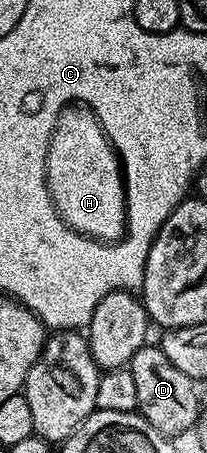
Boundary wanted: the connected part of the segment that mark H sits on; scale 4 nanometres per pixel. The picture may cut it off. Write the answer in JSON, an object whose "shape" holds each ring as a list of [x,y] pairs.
{"shape":[[[71,104],[66,106],[60,112],[60,116],[54,125],[54,131],[48,144],[46,153],[46,187],[50,193],[50,199],[54,201],[54,206],[58,210],[59,216],[66,222],[67,226],[86,235],[87,238],[96,238],[100,242],[116,242],[126,232],[126,184],[122,181],[122,163],[118,160],[118,152],[114,145],[110,143],[109,136],[102,131],[102,125],[98,123],[98,117],[91,110],[86,109],[81,104]]]}

